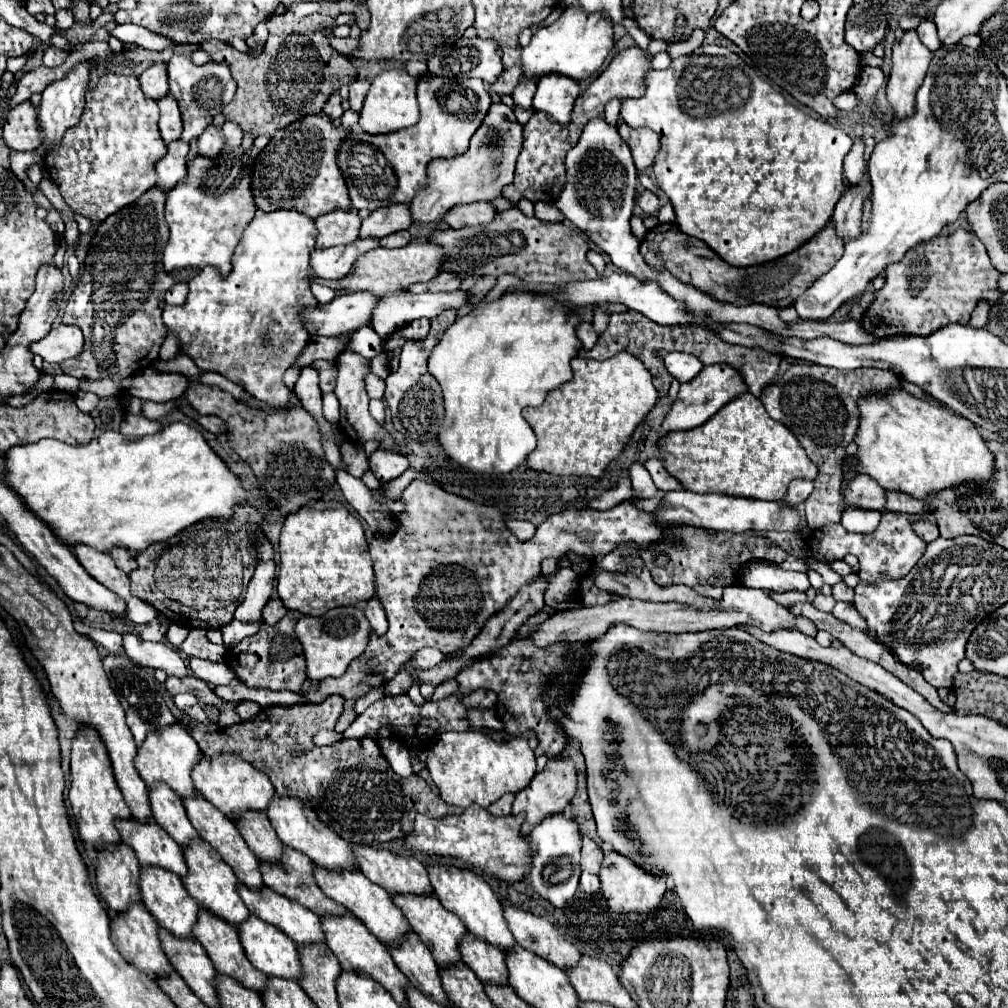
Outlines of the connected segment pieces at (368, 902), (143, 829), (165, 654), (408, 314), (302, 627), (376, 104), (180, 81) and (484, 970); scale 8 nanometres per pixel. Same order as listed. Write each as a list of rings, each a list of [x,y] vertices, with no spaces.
[[[313,866],[313,876],[317,880],[317,886],[335,902],[343,904],[351,914],[355,914],[383,944],[397,946],[399,938],[409,932],[409,924],[401,910],[391,902],[391,896],[387,890],[381,890],[381,886],[373,884],[361,870],[325,870],[321,866]]]
[[[119,818],[115,826],[121,840],[135,850],[141,866],[161,866],[179,876],[187,874],[181,846],[173,842],[173,838],[169,838],[169,834],[165,834],[165,830],[161,830],[153,818],[147,818],[145,822],[135,818]]]
[[[123,634],[123,648],[131,660],[143,666],[149,666],[155,670],[161,668],[169,676],[187,676],[187,668],[179,652],[165,646],[163,642],[147,642],[147,640],[141,640],[141,636],[137,634]]]
[[[397,292],[385,294],[373,308],[369,326],[387,340],[395,330],[419,318],[435,318],[447,308],[461,308],[467,302],[467,292],[437,292],[437,294],[411,294]]]
[[[343,606],[343,608],[329,610],[321,618],[303,616],[297,622],[295,632],[297,632],[297,638],[301,638],[301,644],[305,650],[307,676],[313,684],[317,684],[327,676],[341,676],[351,664],[351,660],[359,658],[361,652],[365,652],[369,634],[371,634],[371,624],[359,606]]]
[[[391,68],[391,70],[381,72],[379,76],[375,76],[371,82],[371,90],[365,98],[363,110],[361,110],[361,118],[359,118],[361,130],[367,134],[389,134],[399,128],[413,126],[419,120],[415,88],[417,88],[417,80],[413,76],[409,76],[405,70]]]
[[[175,54],[171,62],[167,62],[167,72],[169,72],[171,94],[177,98],[183,114],[181,138],[189,142],[191,138],[201,136],[203,130],[213,122],[213,118],[221,114],[223,108],[233,100],[235,80],[225,62],[209,62],[209,64],[197,66],[189,56],[179,56],[179,54]]]
[[[465,934],[461,938],[461,960],[477,974],[481,982],[507,984],[507,966],[505,954],[497,950],[497,946],[489,946],[489,942]]]

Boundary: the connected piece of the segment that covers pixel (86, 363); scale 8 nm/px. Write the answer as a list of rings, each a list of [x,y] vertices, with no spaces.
[[[155,186],[99,224],[85,258],[85,270],[63,314],[63,324],[81,328],[85,348],[79,356],[61,362],[63,374],[79,374],[87,380],[123,380],[157,360],[167,336],[161,320],[163,294],[177,282],[189,282],[199,272],[197,268],[167,272],[161,266],[161,254],[169,240],[165,200],[167,194]]]

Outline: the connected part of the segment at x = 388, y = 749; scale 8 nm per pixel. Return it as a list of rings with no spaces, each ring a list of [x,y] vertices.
[[[379,738],[377,740],[381,754],[385,756],[385,760],[389,762],[389,766],[399,774],[399,776],[411,776],[413,768],[411,768],[411,758],[409,758],[409,750],[395,738]]]

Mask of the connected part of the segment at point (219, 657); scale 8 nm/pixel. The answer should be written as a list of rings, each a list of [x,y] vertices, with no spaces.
[[[193,628],[189,632],[181,650],[191,658],[201,658],[201,660],[209,660],[209,662],[225,662],[225,646],[211,644],[207,640],[205,630],[201,630],[201,628]]]

